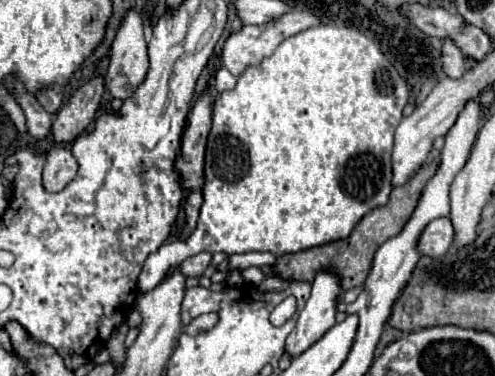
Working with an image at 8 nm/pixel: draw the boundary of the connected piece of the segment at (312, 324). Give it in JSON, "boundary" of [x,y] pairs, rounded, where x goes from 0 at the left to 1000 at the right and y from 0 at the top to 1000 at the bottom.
{"boundary":[[[667,715],[638,726],[630,747],[630,785],[610,822],[594,880],[578,902],[578,934],[598,949],[634,918],[671,864],[679,864],[679,811],[691,785],[687,737]]]}

